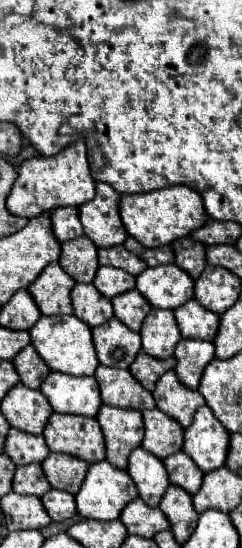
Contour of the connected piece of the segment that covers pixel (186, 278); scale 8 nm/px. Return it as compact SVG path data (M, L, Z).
M175 264L147 268L137 276L137 290L153 308L175 310L193 298L193 278Z

